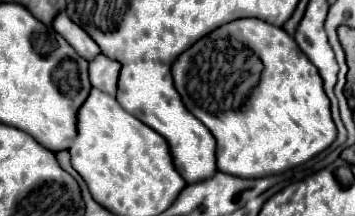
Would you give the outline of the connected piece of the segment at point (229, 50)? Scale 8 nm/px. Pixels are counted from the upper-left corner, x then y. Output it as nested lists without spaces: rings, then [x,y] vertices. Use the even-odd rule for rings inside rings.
[[[241,18],[229,22],[205,38],[197,40],[171,66],[175,90],[187,110],[199,118],[217,140],[217,168],[243,178],[271,176],[291,170],[321,150],[337,136],[331,120],[329,98],[323,92],[317,68],[307,62],[295,40],[277,26],[269,26],[257,18]]]

